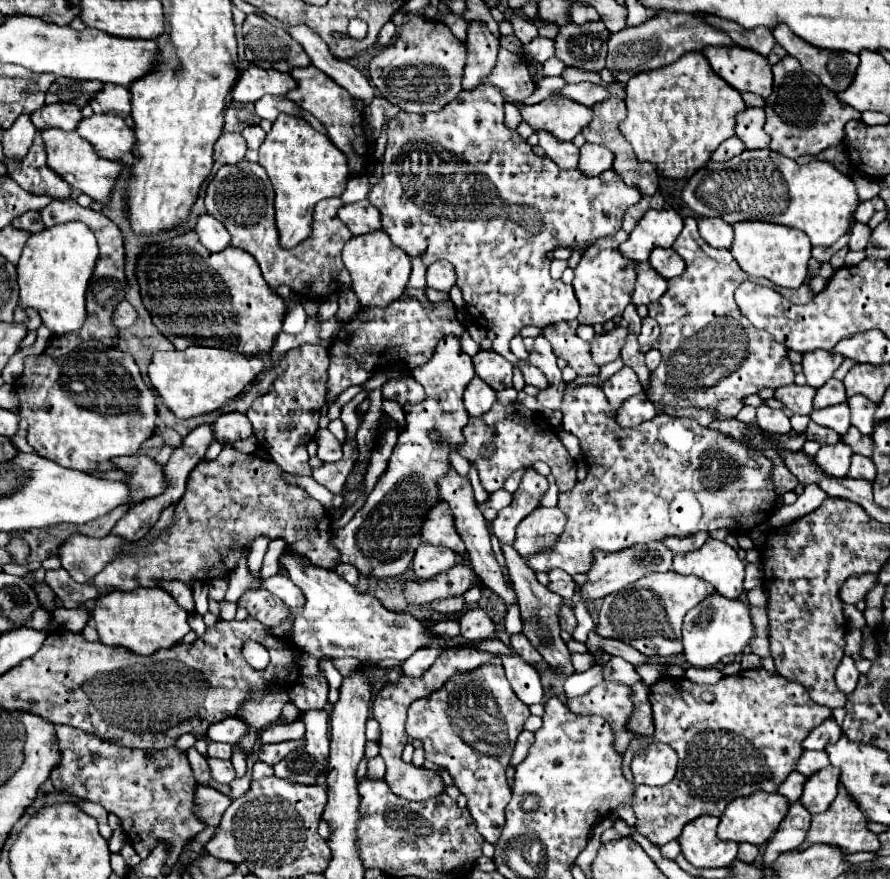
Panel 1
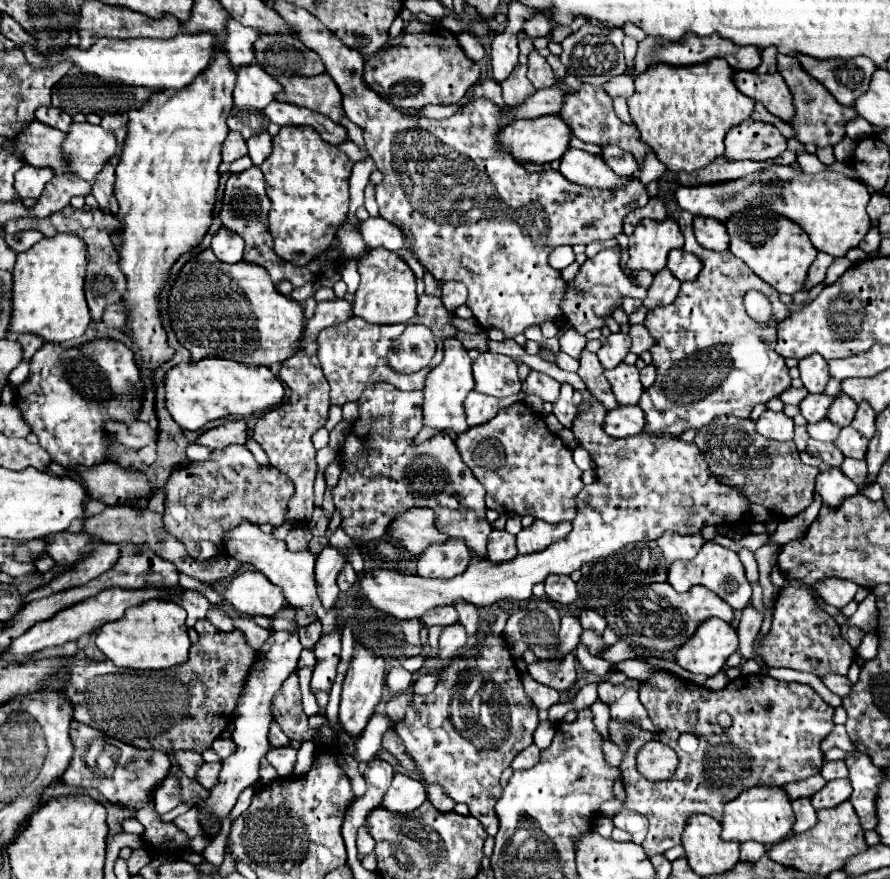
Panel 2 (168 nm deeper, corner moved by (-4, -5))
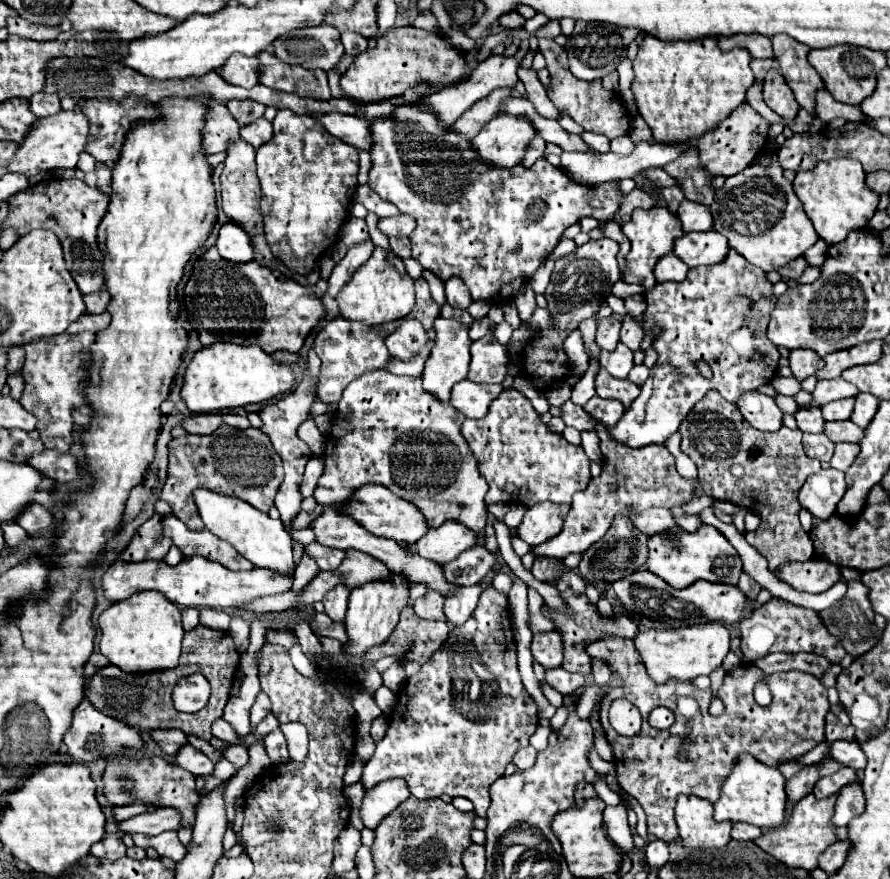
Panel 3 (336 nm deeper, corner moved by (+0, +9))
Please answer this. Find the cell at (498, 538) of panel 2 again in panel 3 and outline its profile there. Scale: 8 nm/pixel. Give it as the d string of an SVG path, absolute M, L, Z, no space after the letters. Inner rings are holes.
M476 544L466 552L462 552L456 560L442 566L444 578L456 586L474 586L486 576L486 572L492 568L494 562L496 554L488 552L486 546Z

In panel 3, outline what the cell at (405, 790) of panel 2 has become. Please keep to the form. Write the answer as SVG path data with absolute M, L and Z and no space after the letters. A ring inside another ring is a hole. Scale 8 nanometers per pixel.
M384 780L370 788L364 796L364 802L360 806L360 820L366 828L376 830L382 818L386 818L398 804L402 804L410 796L408 786L404 780Z

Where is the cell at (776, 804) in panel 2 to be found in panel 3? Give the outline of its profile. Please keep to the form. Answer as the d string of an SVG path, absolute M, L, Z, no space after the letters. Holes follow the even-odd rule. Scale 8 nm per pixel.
M746 752L736 758L736 764L730 776L722 784L720 798L714 802L714 820L730 820L730 822L748 822L758 828L774 828L784 822L784 806L786 806L786 792L784 792L784 776L778 768L760 764L754 756Z

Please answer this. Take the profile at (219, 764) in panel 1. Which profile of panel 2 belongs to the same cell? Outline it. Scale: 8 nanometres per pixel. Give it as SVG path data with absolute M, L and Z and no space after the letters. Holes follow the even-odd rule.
M206 762L200 770L198 770L198 782L204 786L204 788L212 788L216 786L218 782L218 774L220 774L220 766L222 762Z

